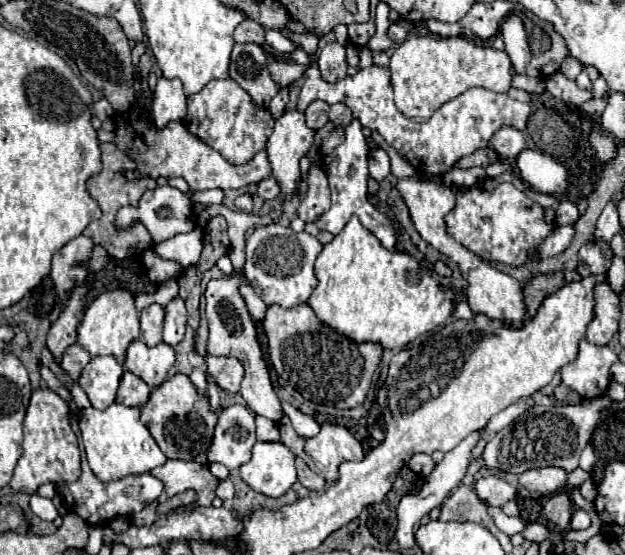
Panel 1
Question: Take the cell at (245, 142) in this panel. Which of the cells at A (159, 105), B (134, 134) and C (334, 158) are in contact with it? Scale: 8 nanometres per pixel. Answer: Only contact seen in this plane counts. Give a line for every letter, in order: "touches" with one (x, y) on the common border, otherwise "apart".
A: touches (186, 107)
B: touches (216, 150)
C: apart

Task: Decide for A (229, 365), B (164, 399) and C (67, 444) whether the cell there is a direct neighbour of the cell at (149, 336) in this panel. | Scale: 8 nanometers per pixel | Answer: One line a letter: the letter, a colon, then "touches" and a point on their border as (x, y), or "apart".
A: apart
B: apart
C: apart

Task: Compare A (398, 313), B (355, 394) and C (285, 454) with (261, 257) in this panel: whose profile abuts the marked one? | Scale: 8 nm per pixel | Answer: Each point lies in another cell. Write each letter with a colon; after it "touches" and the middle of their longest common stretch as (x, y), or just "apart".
A: touches (314, 274)
B: touches (285, 307)
C: apart

